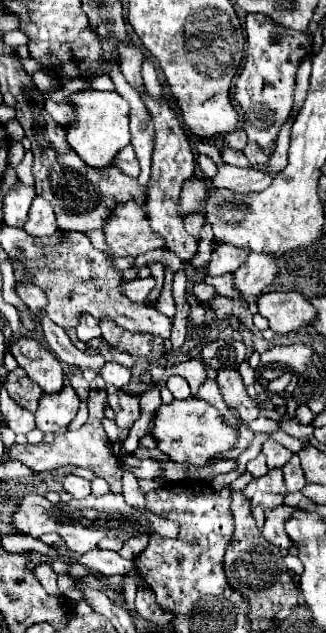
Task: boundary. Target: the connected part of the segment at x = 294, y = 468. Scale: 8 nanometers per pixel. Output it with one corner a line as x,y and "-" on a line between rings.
296,454
292,456
292,460
282,468
284,472
284,482
286,482
286,488
288,492
298,492
304,488
306,484
306,478
304,478
304,472
300,468
300,460
296,460

